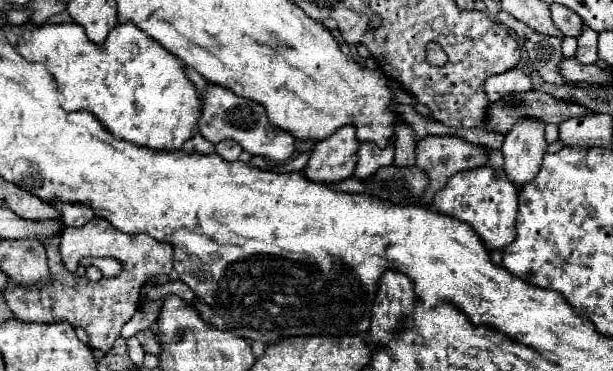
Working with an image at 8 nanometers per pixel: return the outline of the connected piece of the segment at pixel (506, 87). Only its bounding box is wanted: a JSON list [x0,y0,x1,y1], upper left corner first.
[485,69,533,103]

